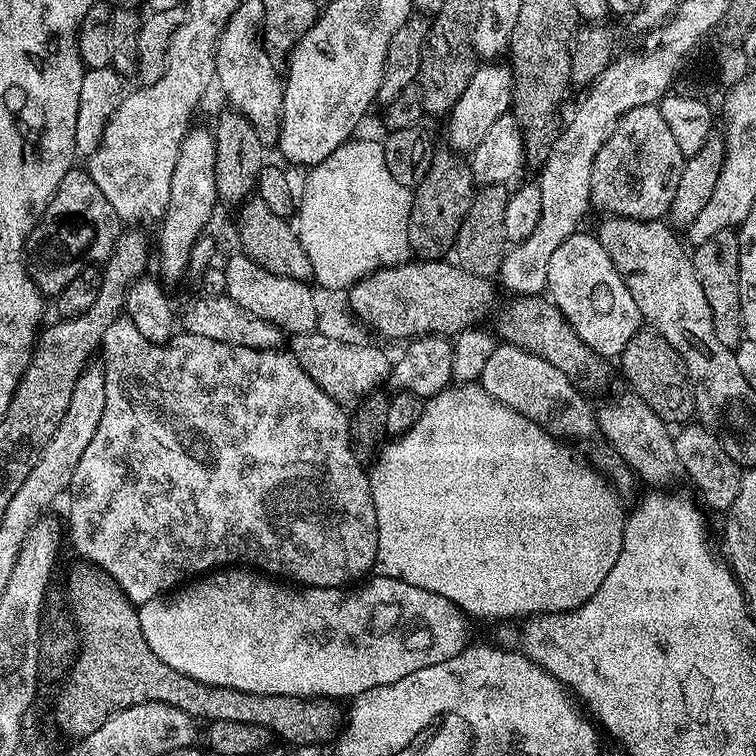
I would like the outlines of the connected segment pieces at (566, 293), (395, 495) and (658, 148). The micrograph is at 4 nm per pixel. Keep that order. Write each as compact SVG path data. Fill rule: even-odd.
M577 230L573 236L566 238L550 258L548 271L547 295L565 318L568 324L602 358L619 357L626 342L641 331L642 317L638 302L630 294L626 282L616 269L616 263L602 250L595 235Z
M479 387L457 388L460 388L457 392L449 390L431 397L424 405L422 418L418 418L418 422L414 422L414 426L410 426L407 432L399 433L398 438L389 439L375 453L376 465L370 468L370 479L374 510L378 518L376 562L379 571L390 578L410 582L410 586L428 588L434 594L450 598L450 602L454 602L461 612L472 618L493 616L496 620L504 620L500 622L508 622L513 618L527 618L546 612L572 612L591 596L598 594L598 586L606 582L606 574L610 574L614 562L618 562L626 519L626 508L620 505L621 493L609 483L601 469L600 473L598 469L591 468L572 449L575 447L571 443L552 435L547 428L530 418L520 416L518 410L510 410L510 406L498 402Z
M639 104L618 121L602 150L598 150L598 158L594 158L591 207L601 208L601 213L609 216L626 216L635 220L667 217L668 207L674 202L674 193L678 190L678 178L682 178L685 159L682 150L678 150L678 142L674 142L674 134L670 134L659 107L654 104Z

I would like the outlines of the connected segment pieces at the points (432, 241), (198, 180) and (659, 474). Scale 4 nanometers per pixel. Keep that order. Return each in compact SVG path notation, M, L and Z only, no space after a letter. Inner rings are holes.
M448 146L437 147L430 170L426 178L414 189L412 208L408 211L408 243L407 247L416 251L415 255L421 260L438 260L447 257L455 249L456 235L466 218L476 197L478 185L472 176L472 165L461 153Z
M189 127L178 150L174 178L170 178L170 202L160 227L160 272L168 280L185 279L192 247L206 231L208 219L218 205L216 195L216 138L211 127Z
M625 390L621 396L604 400L595 409L596 427L599 435L608 439L611 451L619 456L637 477L640 476L648 486L668 486L672 479L681 475L682 469L676 453L676 442L669 425L664 423L650 406L635 392Z

